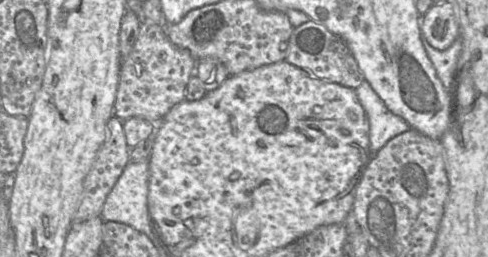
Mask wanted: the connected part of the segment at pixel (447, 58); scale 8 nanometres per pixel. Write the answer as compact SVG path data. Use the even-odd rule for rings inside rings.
M422 31L421 41L433 67L435 68L438 79L441 81L444 88L451 90L462 51L461 38L456 38L453 44L446 50L437 50L433 48L428 43Z

